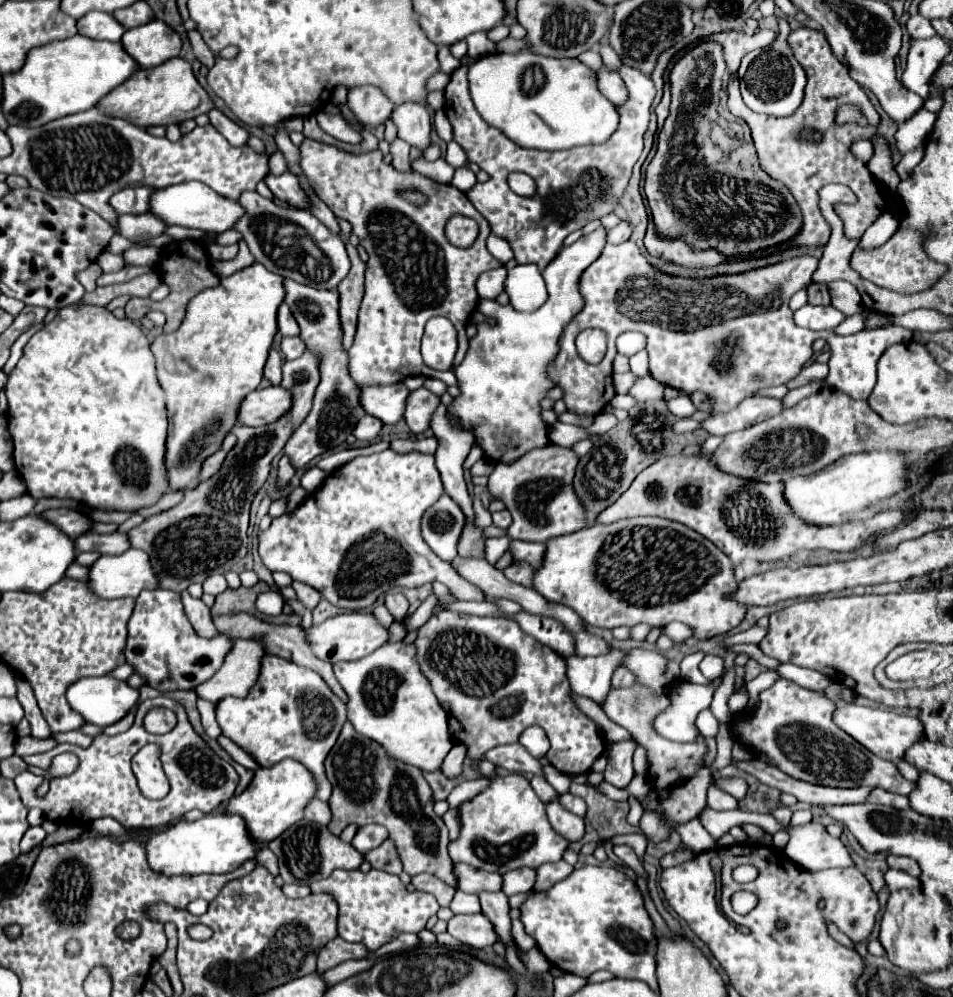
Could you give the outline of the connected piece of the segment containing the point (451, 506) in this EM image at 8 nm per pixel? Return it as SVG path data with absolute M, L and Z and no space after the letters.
M442 496L422 516L422 538L436 556L446 562L456 558L456 544L464 526L464 514L450 496Z

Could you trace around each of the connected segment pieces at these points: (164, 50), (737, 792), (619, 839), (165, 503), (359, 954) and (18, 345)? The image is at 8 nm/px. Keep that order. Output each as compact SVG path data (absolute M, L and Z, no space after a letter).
M150 20L144 26L126 30L122 46L140 68L152 68L178 56L182 42L162 20Z
M716 778L712 784L724 792L732 794L736 800L742 800L748 790L748 784L742 778Z
M626 834L626 835L616 835L610 839L613 846L615 845L628 845L634 848L634 851L638 858L642 861L646 848L647 840L642 834Z
M181 491L167 492L154 506L139 510L137 513L146 519L154 514L158 514L176 506L182 498L183 493Z
M336 936L318 952L318 972L326 972L344 960L358 960L364 956L368 956L368 948L364 944L352 944Z
M34 326L34 328L28 328L24 334L20 334L18 336L18 340L12 344L12 348L10 348L10 358L8 358L8 362L4 364L4 368L2 368L2 372L6 372L6 374L10 374L10 370L16 366L16 362L20 360L20 356L22 356L22 350L24 350L24 346L26 346L26 342L30 340L30 336L38 330L40 326Z

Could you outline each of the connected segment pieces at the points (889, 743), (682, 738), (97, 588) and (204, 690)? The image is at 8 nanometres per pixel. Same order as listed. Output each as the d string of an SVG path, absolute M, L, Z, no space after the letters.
M846 702L838 704L834 722L838 728L842 728L846 734L850 734L854 740L858 740L872 754L876 754L878 758L890 760L890 762L898 762L902 758L902 752L906 752L906 748L910 748L910 744L918 742L922 736L922 724L916 718L902 716L892 710L878 710L878 708L846 704Z
M676 680L670 688L668 698L672 706L662 712L654 724L654 728L668 740L676 742L692 742L698 736L694 728L694 720L700 710L708 708L718 684L692 684L684 680Z
M126 550L118 556L100 556L88 572L86 584L98 598L138 598L142 590L154 590L156 578L142 550Z
M236 640L232 652L226 656L224 666L214 674L214 678L198 684L194 688L198 698L220 702L224 696L244 698L250 686L260 674L260 658L264 648L256 640Z

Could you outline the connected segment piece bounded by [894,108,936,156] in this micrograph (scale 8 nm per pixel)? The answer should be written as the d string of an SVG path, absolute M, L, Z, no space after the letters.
M920 110L916 116L912 116L910 120L906 120L898 132L894 134L896 140L896 150L904 156L916 148L920 148L926 140L926 136L930 134L932 126L936 122L936 114L928 112L928 110Z

